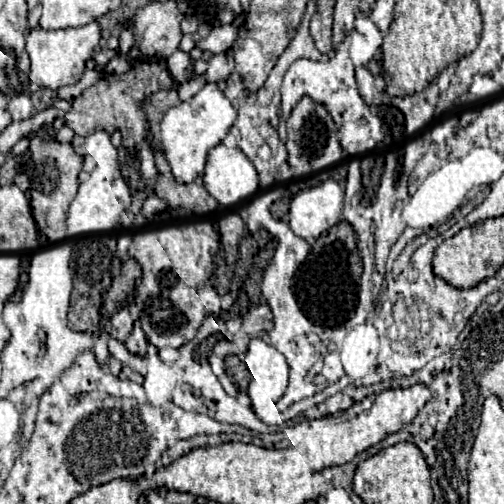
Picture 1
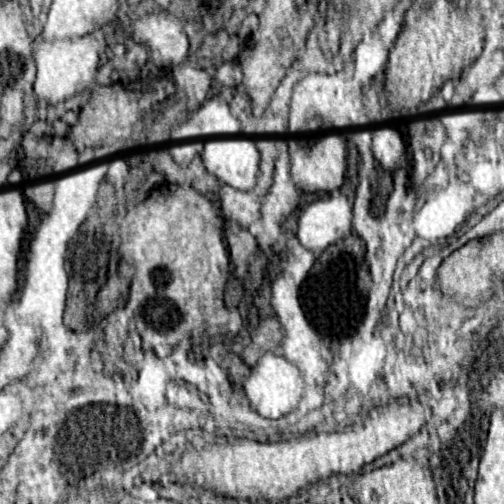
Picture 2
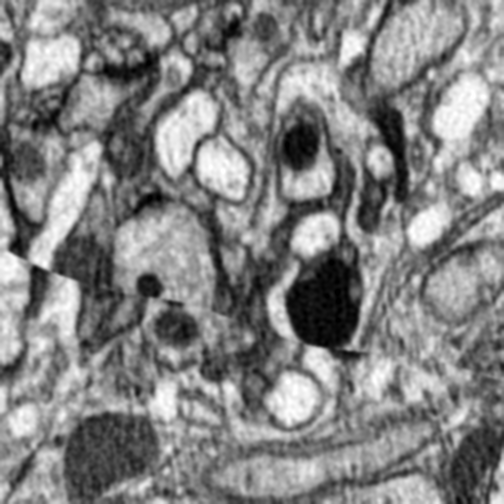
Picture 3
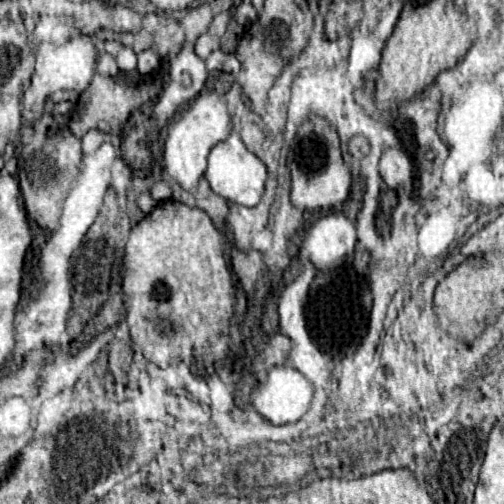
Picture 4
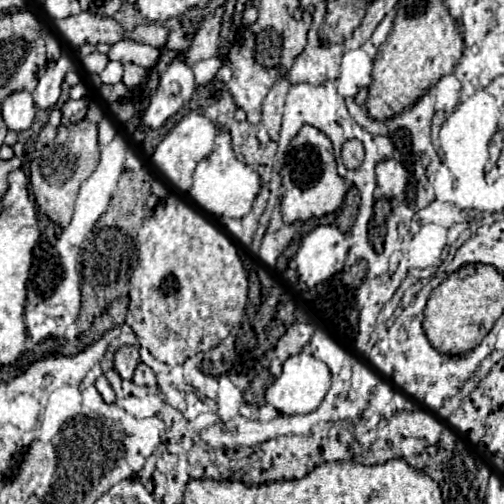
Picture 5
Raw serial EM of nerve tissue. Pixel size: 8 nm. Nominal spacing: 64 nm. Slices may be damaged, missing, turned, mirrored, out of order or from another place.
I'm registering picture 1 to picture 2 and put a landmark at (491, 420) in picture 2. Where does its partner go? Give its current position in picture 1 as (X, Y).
(483, 410)

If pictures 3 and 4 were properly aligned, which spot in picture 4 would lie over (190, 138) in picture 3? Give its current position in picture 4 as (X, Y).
(203, 141)

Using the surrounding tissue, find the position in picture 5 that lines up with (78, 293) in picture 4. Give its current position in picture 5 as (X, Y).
(86, 286)

